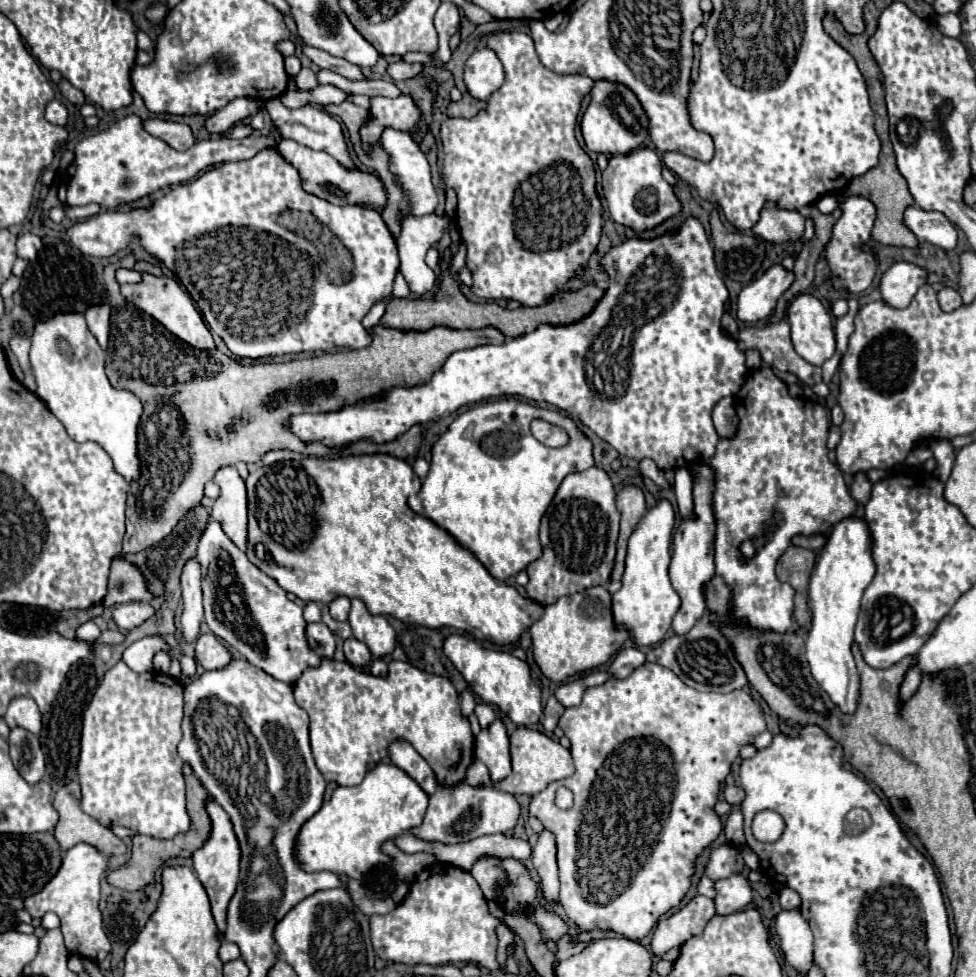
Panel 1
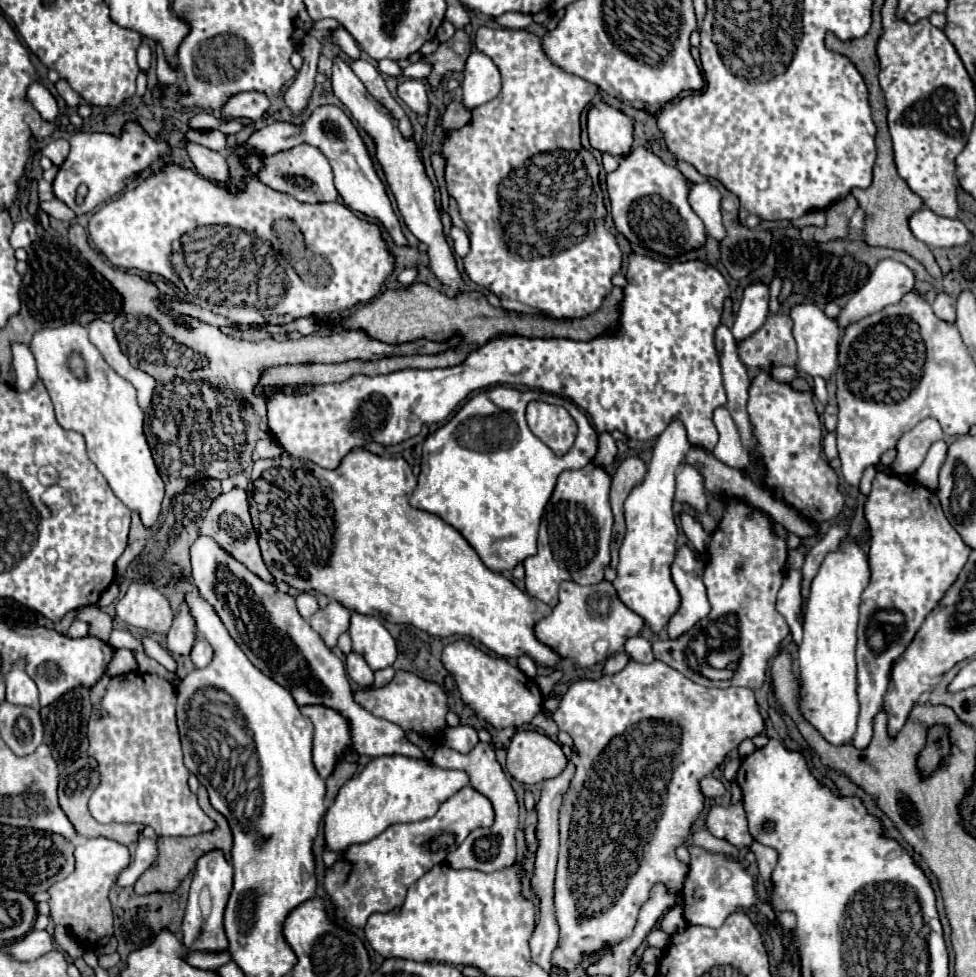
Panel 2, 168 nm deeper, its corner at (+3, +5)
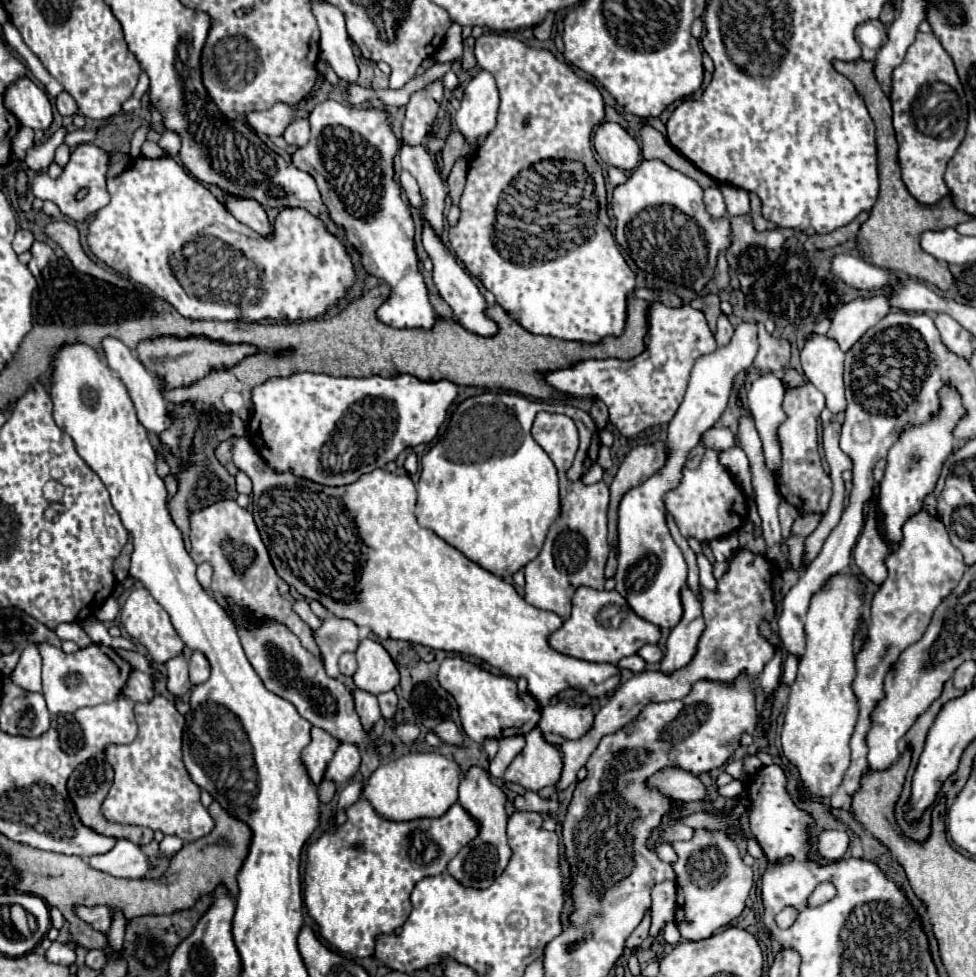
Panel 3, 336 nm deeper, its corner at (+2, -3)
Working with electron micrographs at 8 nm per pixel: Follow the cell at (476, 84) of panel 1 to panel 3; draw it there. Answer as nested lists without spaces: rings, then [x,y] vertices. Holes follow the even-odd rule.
[[[479,71],[465,87],[461,107],[455,115],[457,129],[465,135],[467,143],[479,143],[495,127],[499,109],[499,91],[489,71]]]

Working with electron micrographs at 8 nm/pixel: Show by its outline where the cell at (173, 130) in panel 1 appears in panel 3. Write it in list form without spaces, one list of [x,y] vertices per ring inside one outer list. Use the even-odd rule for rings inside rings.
[[[223,191],[223,199],[225,199],[225,207],[237,221],[241,221],[243,225],[249,225],[259,235],[271,233],[271,223],[267,219],[263,207],[255,199],[235,197],[235,195],[229,195],[227,191]]]

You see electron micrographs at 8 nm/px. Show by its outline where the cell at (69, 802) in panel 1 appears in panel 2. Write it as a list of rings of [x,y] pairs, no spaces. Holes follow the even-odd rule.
[[[84,755],[80,759],[76,759],[74,763],[70,763],[62,773],[60,773],[60,785],[58,785],[58,797],[60,797],[60,807],[64,809],[64,813],[68,815],[70,823],[76,827],[78,835],[82,837],[108,837],[108,839],[116,839],[118,843],[130,845],[136,843],[140,833],[142,833],[142,825],[122,825],[122,823],[108,823],[102,825],[98,823],[90,811],[88,811],[88,799],[94,793],[94,789],[100,783],[100,771],[98,771],[98,763],[96,759],[92,759],[90,755]]]

